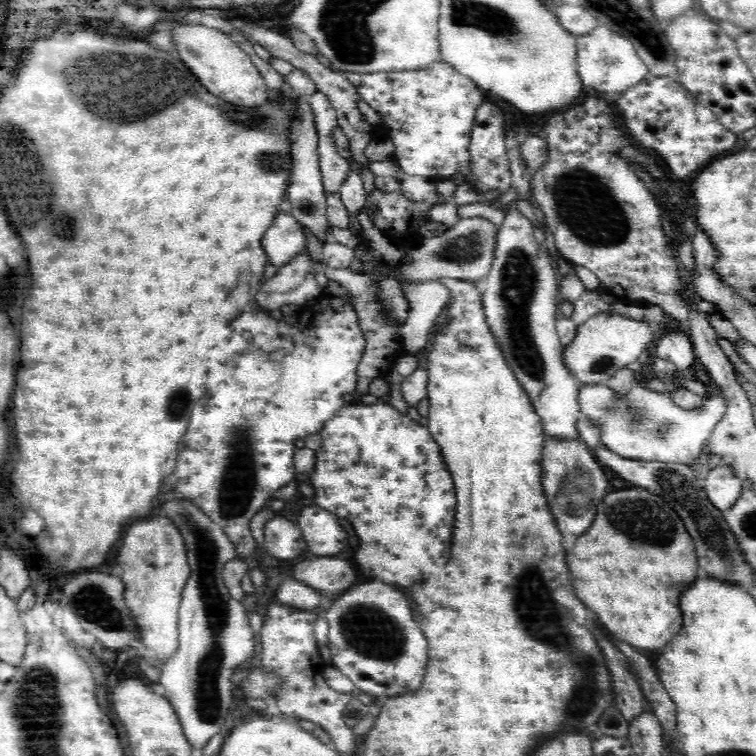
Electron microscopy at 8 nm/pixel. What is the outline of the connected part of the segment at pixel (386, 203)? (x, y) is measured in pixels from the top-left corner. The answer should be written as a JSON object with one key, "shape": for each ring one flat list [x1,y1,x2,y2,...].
{"shape":[[372,189,366,198,366,204,376,206,376,216,372,218,373,225,384,234,390,245,404,250,416,246,423,230,430,223,428,210,434,206,428,201,412,201,402,191,382,191]]}

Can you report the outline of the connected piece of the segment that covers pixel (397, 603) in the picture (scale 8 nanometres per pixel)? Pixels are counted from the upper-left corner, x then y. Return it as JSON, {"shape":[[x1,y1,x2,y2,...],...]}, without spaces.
{"shape":[[368,577,329,603,324,612,324,618,329,624,329,664,341,670,362,692,376,695,380,700,417,689,422,684,426,672,428,641,419,624,414,621,408,598,400,588,396,588,385,581]]}

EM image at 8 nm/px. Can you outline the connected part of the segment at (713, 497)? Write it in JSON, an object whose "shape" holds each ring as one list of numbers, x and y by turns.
{"shape":[[726,463,718,464,705,478,707,498,721,511,729,509,742,494,745,481,732,471]]}

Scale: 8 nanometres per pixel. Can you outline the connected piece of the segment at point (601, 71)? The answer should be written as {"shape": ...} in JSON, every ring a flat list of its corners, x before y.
{"shape":[[598,25,589,33,576,36,576,47,576,72,584,88,598,94,623,92,649,76,648,65,642,62,630,40,604,25]]}

